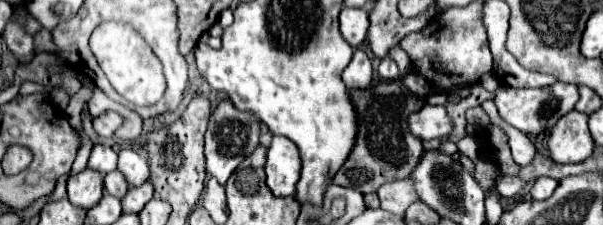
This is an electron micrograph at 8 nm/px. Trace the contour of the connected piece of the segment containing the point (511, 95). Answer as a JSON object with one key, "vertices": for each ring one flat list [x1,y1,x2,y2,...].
{"vertices":[[554,83,550,87,542,89,514,89,514,87,504,87,500,85,494,91,494,103,498,107,500,117,512,125,514,129,536,137,548,129,552,129,560,117,570,113,578,101,578,87,570,83]]}

